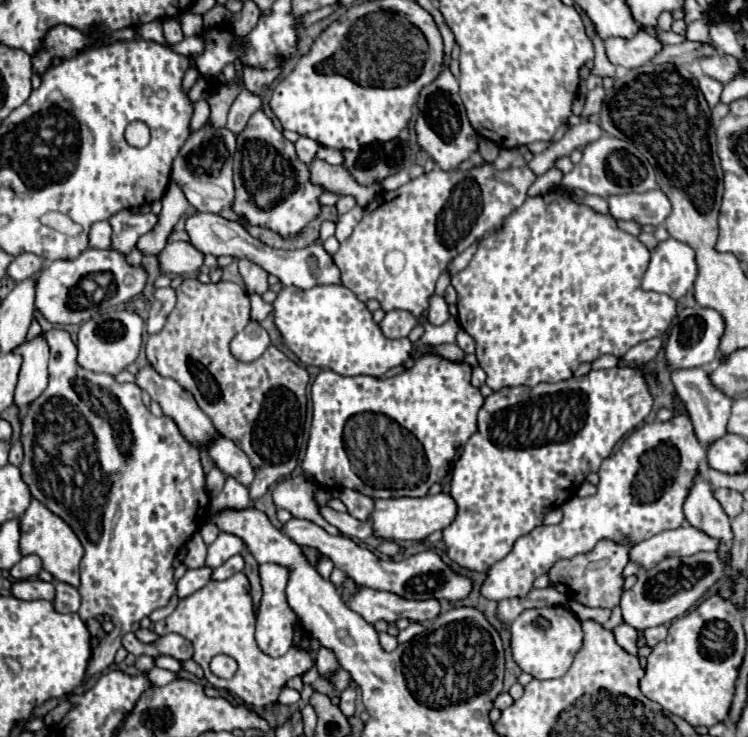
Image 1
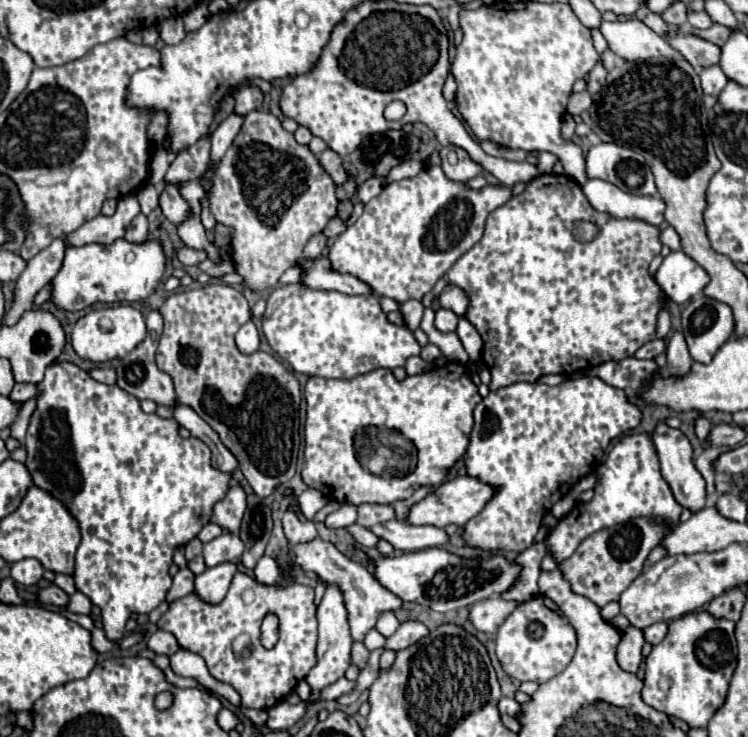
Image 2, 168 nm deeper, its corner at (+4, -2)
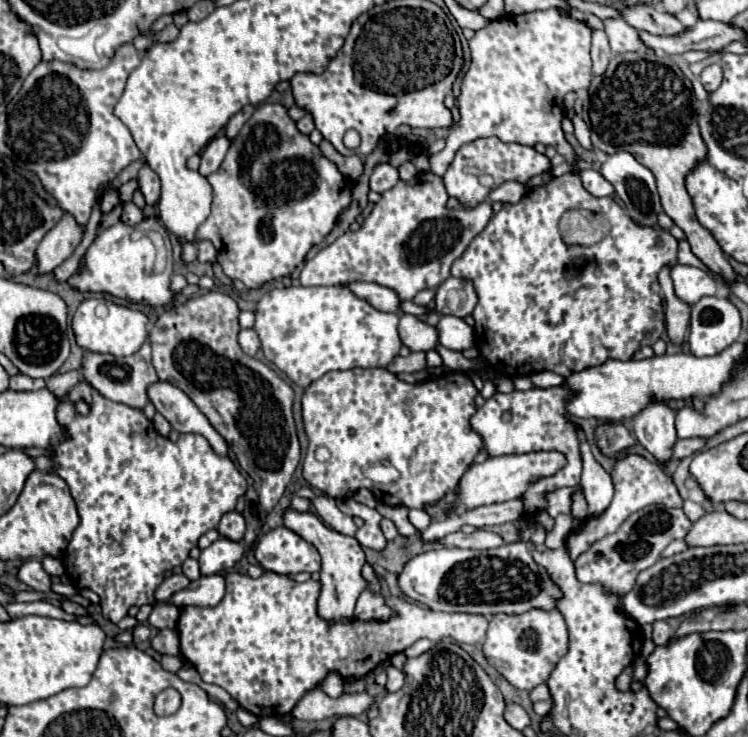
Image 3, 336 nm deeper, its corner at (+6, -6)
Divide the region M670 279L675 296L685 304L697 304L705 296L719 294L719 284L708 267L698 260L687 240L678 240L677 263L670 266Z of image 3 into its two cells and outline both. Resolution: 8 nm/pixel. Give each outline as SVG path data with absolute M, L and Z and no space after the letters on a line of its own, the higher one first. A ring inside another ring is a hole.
M678 240L678 252L677 252L677 263L688 266L695 266L705 271L709 271L708 267L698 260L694 253L691 252L691 248L687 240Z
M674 263L670 267L670 279L675 296L685 304L697 304L705 296L719 294L719 291L716 291L719 284L709 271L679 263Z

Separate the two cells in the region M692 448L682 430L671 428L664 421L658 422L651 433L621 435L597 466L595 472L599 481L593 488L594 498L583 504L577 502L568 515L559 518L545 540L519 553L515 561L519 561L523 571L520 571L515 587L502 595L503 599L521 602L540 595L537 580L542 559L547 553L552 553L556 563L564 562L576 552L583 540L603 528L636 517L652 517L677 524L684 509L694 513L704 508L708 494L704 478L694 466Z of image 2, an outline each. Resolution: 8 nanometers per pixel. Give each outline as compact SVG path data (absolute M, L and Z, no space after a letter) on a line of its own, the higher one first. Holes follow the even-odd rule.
M664 421L658 422L651 432L650 439L652 440L653 448L655 448L657 460L660 463L662 477L670 485L676 501L685 509L690 509L692 513L704 508L708 496L706 484L704 478L694 466L693 446L691 446L689 439L684 436L684 432L678 428L671 428Z
M651 433L625 434L618 438L615 445L610 446L595 471L598 473L599 481L596 488L593 488L594 498L583 504L577 502L568 515L559 518L558 524L545 540L534 543L519 553L515 561L519 561L523 571L520 571L519 581L515 587L502 595L503 599L521 602L540 595L537 580L544 556L552 553L556 563L564 562L576 552L583 540L596 531L625 523L636 517L652 517L658 521L677 524L685 508L676 501L670 485L662 477L660 463L650 437Z

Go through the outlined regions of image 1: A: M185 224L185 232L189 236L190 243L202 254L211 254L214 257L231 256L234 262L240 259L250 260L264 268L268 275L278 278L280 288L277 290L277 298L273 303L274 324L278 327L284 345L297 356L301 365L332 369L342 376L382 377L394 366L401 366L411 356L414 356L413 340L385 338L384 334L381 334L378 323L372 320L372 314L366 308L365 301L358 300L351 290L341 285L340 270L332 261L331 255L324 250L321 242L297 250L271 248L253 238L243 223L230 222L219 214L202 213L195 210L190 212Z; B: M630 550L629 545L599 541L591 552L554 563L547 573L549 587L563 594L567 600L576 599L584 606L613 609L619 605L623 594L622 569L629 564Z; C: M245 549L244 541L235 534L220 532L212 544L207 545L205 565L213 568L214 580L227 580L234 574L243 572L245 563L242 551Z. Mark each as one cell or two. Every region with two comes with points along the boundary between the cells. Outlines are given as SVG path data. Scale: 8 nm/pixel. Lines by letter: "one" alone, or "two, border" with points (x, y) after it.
A: two, border (340, 285), (337, 283), (323, 283), (308, 288), (301, 288), (295, 285), (280, 286)
B: one
C: two, border (240, 554), (236, 553), (228, 557), (213, 569)

